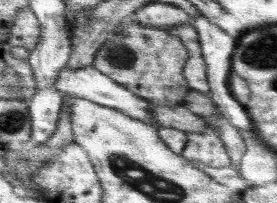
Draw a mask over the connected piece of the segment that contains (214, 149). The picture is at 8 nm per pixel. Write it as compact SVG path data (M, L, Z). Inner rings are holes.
M207 121L199 133L187 133L187 143L180 155L188 161L199 161L213 168L223 168L231 164L223 141L217 135L215 127Z

